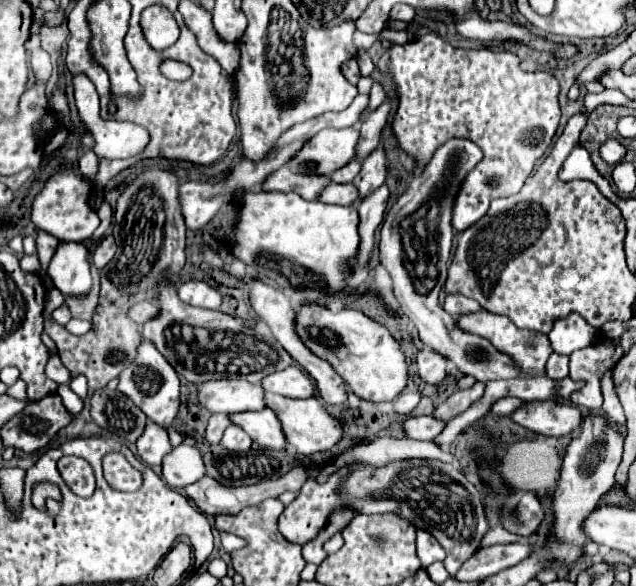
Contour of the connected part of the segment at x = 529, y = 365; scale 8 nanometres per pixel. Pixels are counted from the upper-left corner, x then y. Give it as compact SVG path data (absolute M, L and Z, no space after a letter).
M481 309L479 313L467 315L467 317L459 317L459 327L467 329L467 333L475 333L475 335L487 337L499 351L511 355L513 361L523 369L523 377L535 377L537 373L545 373L545 363L547 363L549 355L553 353L547 335L535 333L535 331L527 331L527 329L519 329L509 321L509 317L487 313L485 309Z

